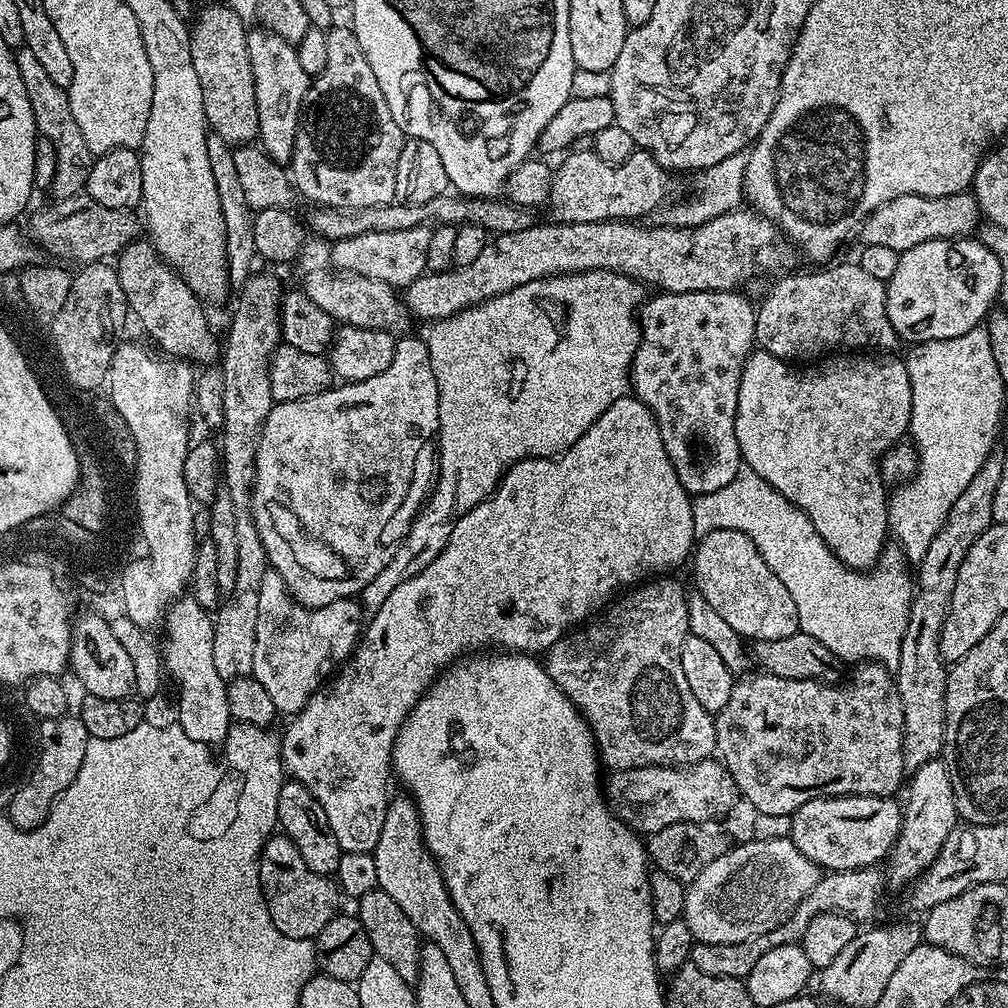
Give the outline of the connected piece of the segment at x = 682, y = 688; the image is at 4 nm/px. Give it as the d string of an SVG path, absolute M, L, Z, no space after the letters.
M652 578L625 591L595 618L565 632L564 637L554 642L546 653L550 678L572 699L588 721L601 765L608 770L641 768L651 764L697 764L709 759L716 750L713 713L702 710L698 698L694 698L690 691L686 674L682 674L682 642L690 634L688 596L678 581L664 579L668 578Z

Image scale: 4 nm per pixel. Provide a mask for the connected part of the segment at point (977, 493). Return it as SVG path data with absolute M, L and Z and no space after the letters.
M992 453L982 462L982 470L974 474L974 479L958 494L954 506L950 506L950 514L946 514L946 522L930 542L930 550L926 550L926 558L922 558L918 565L918 575L915 577L915 592L910 608L910 618L906 622L906 634L902 634L902 654L898 666L894 669L896 689L902 698L902 718L904 719L904 733L902 734L902 754L904 767L909 773L914 773L926 762L941 759L946 738L946 682L948 668L946 661L940 656L940 635L942 626L946 622L946 614L950 606L950 598L954 594L954 582L958 582L958 570L977 538L985 532L992 523L994 514L994 494L998 494L998 481L1002 479L1002 454Z

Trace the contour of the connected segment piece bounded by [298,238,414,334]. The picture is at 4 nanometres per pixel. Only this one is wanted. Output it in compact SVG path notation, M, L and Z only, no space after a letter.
M323 238L305 239L304 249L298 257L299 264L300 272L304 275L304 293L314 302L318 302L318 306L322 306L322 310L326 310L326 314L330 314L332 319L341 325L386 330L393 334L404 334L411 329L408 327L414 323L414 317L408 311L408 305L404 303L401 293L386 282L378 282L356 272L337 271L332 262L329 241Z

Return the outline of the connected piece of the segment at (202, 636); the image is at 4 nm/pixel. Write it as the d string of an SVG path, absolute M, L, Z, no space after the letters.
M185 594L179 600L168 605L162 617L164 628L164 644L162 640L162 659L165 673L176 683L176 692L180 695L180 717L178 723L186 736L194 738L194 742L202 742L209 746L220 746L226 737L228 729L233 723L230 706L226 702L226 680L214 668L214 630L213 617L190 594Z

